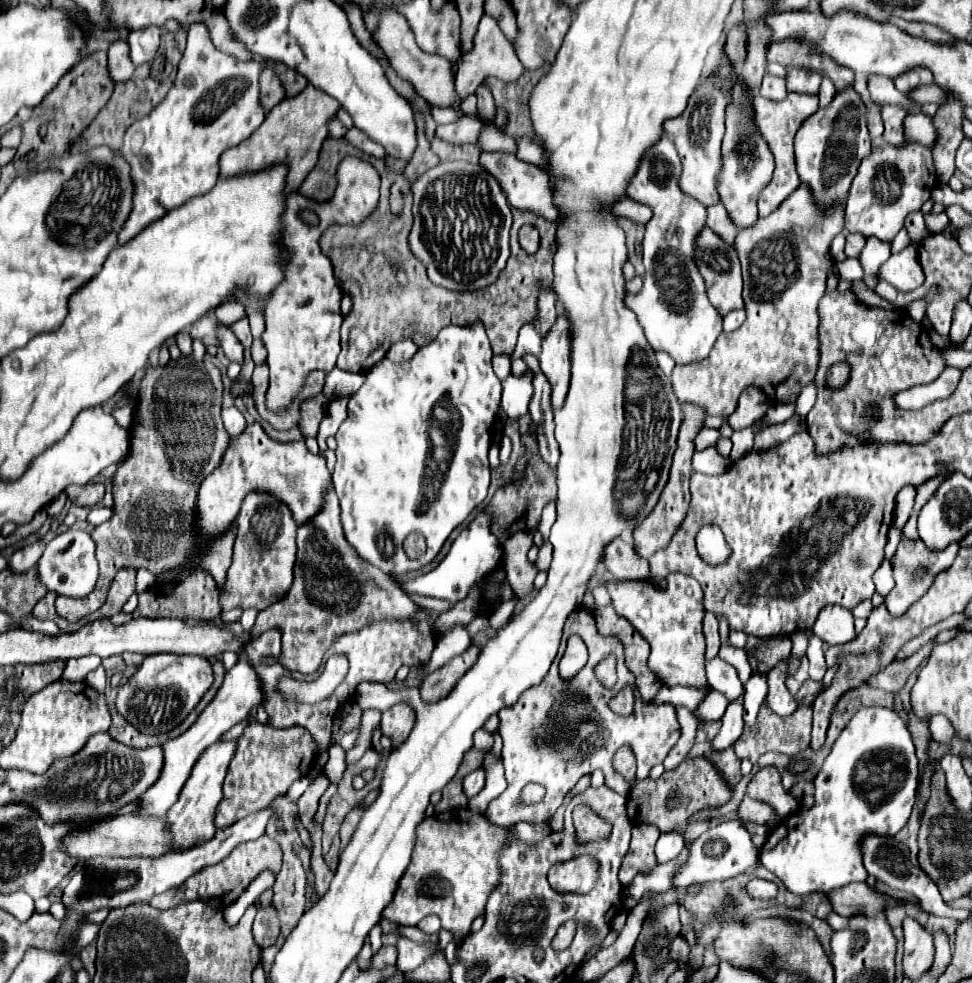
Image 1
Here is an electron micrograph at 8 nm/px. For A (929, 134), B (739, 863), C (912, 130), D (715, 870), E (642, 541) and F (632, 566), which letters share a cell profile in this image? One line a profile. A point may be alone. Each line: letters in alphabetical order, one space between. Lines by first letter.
A C
B D
E
F

